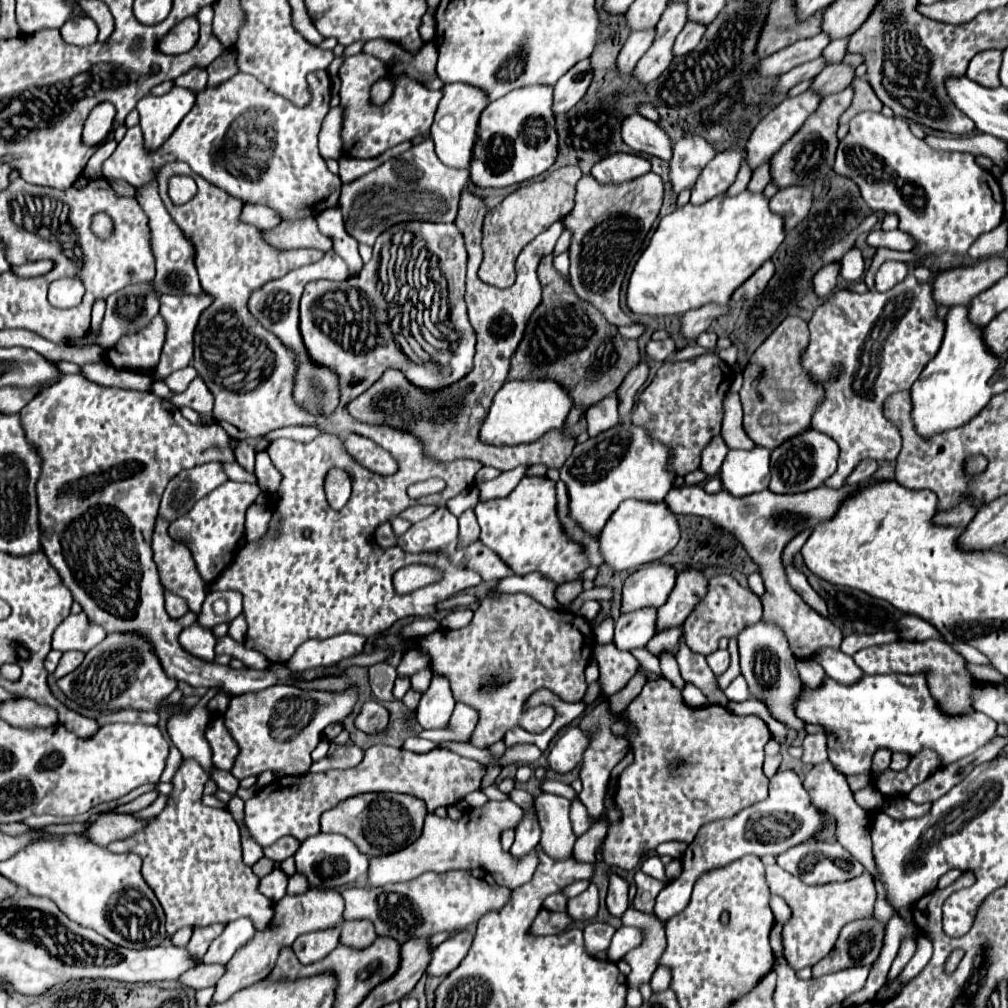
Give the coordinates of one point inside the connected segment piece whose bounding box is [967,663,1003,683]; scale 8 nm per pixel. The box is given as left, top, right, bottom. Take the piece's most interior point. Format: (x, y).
(987, 673)

